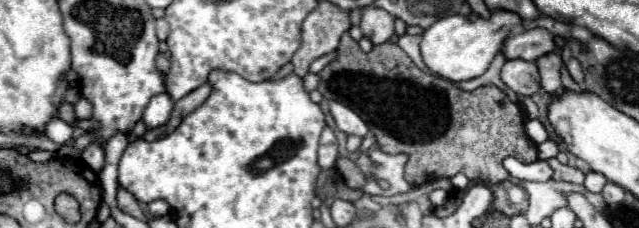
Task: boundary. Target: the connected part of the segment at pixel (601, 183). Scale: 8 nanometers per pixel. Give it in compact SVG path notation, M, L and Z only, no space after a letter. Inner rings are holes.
M589 171L587 175L585 175L585 189L587 191L591 191L591 193L601 193L603 191L603 187L607 185L607 179L601 175L601 173L595 173L595 171Z

